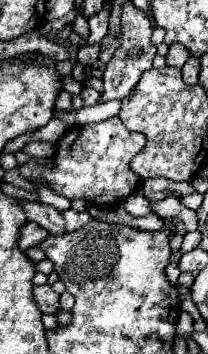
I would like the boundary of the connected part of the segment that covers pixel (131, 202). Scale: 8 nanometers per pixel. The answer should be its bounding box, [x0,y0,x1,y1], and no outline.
[123,193,151,217]

